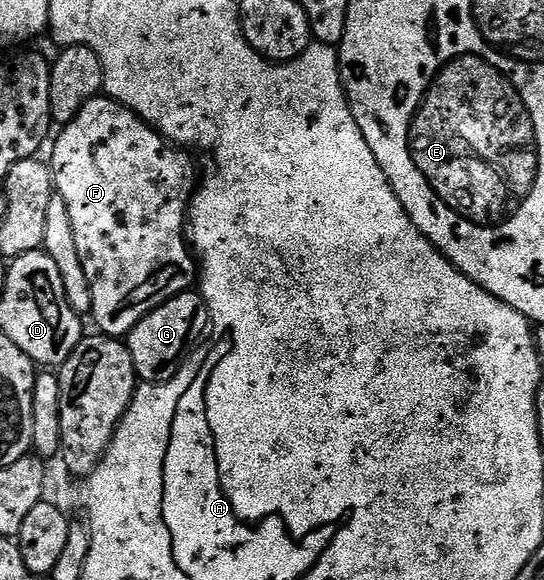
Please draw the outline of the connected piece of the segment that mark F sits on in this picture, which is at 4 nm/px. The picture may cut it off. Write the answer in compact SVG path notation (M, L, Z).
M97 97L82 105L78 117L63 124L59 131L56 144L55 139L51 144L52 181L55 194L70 209L74 245L78 245L86 281L90 281L91 318L96 319L103 334L126 337L146 313L158 309L170 297L178 297L178 293L189 290L197 282L198 263L186 238L190 202L188 170L192 167L189 152L177 149L130 109L107 97Z

